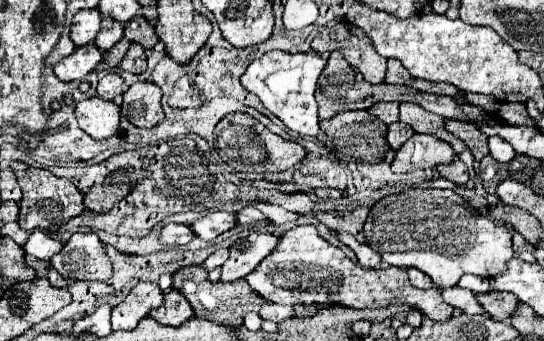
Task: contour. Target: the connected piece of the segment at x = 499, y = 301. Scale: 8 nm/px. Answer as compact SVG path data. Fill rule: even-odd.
M501 291L479 293L477 301L485 309L485 313L495 321L509 321L513 311L517 311L517 305L519 305L519 299L515 295L501 293Z

